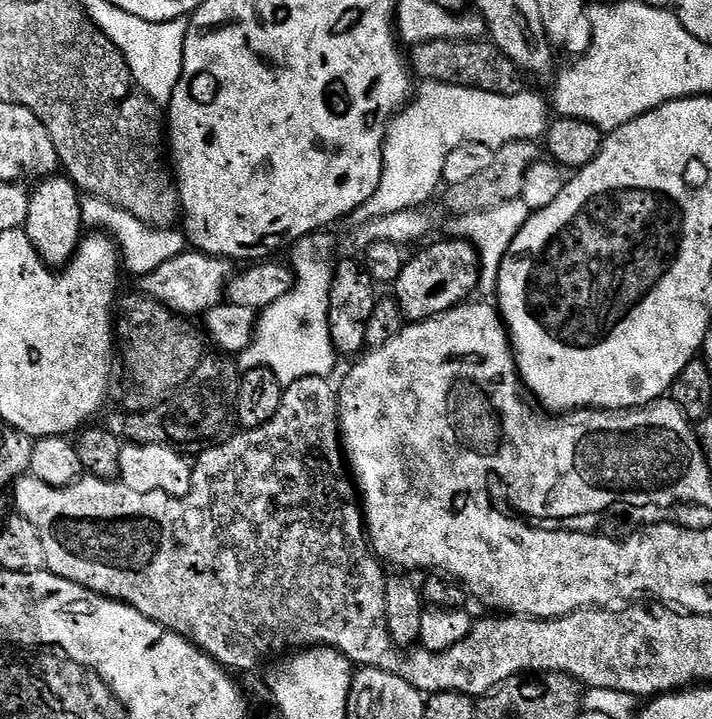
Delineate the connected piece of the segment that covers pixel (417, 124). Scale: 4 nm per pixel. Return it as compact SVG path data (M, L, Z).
M421 83L408 103L393 116L391 124L388 125L388 133L384 135L384 173L380 179L381 189L400 188L399 210L427 205L426 202L435 194L436 187L441 187L446 158L450 158L450 154L458 150L458 146L466 142L478 142L482 146L500 150L512 141L541 139L547 133L549 126L550 115L548 116L546 102L531 90L506 96L490 94L477 88Z

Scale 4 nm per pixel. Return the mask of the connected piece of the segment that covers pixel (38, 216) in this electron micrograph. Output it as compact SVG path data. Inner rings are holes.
M64 174L45 176L37 184L40 185L36 189L34 187L31 189L28 198L26 222L22 230L30 238L34 250L44 259L45 264L53 270L60 270L63 269L65 264L69 264L72 261L72 256L76 253L76 247L80 245L81 239L86 232L82 193L75 182Z

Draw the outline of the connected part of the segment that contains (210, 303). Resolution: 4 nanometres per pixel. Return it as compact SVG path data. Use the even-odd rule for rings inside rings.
M185 250L177 256L167 257L162 266L158 266L158 270L143 273L141 280L144 281L138 284L138 288L144 295L153 296L162 302L169 312L196 318L222 303L233 275L233 261L222 256L208 256L204 252Z

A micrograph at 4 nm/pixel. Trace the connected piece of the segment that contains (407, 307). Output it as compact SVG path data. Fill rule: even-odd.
M441 239L437 244L422 249L413 260L411 257L396 280L394 298L404 311L405 321L429 320L449 312L465 303L471 297L468 295L480 284L482 265L475 245L469 240Z

